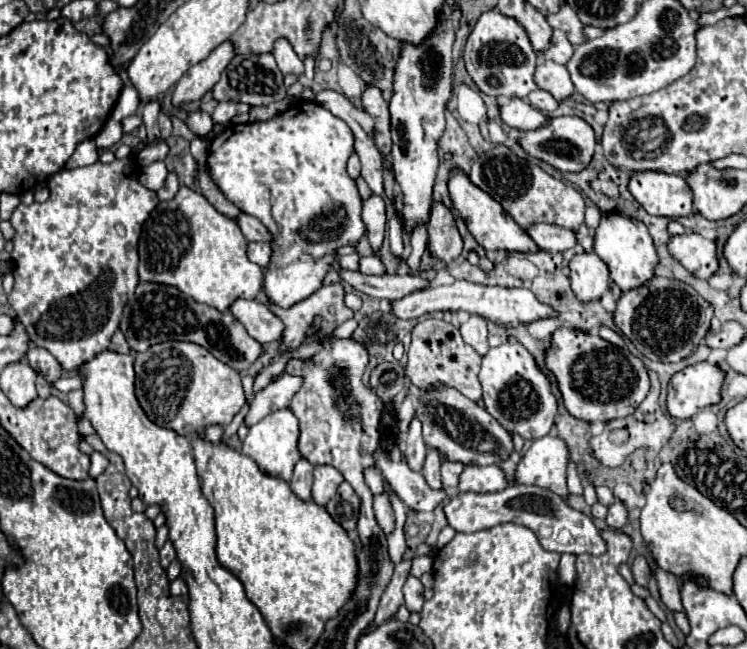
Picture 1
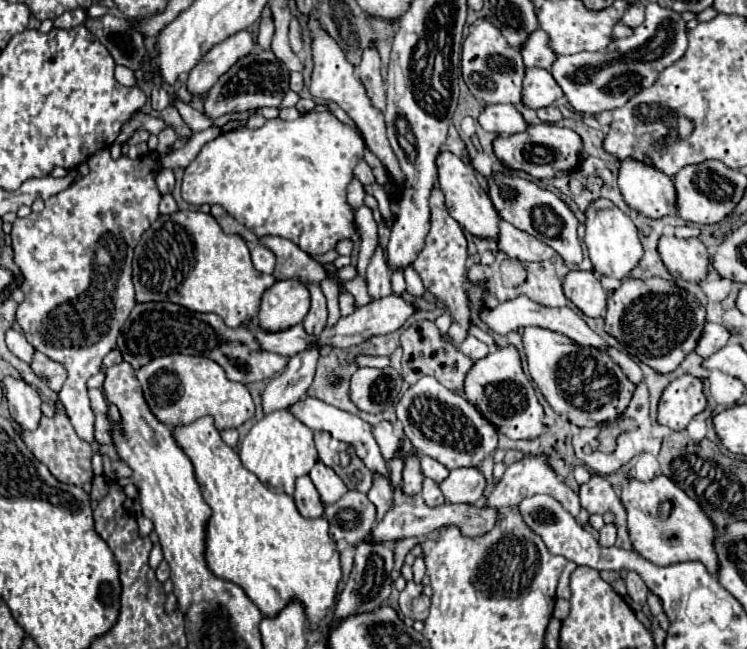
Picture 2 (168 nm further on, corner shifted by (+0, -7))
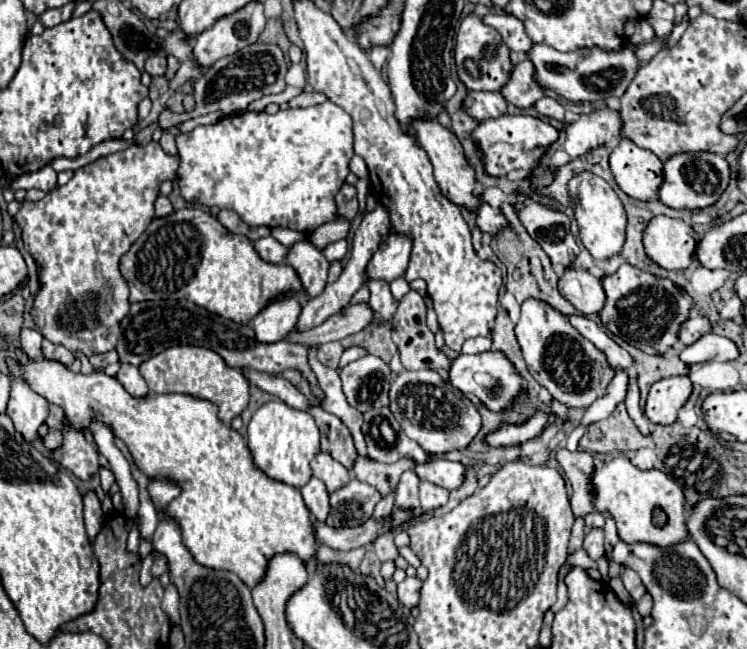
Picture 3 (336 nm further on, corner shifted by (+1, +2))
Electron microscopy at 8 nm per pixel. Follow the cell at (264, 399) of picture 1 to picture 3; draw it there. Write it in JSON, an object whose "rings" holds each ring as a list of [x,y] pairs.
{"rings":[[[309,238],[299,240],[291,246],[291,250],[285,256],[285,264],[289,264],[297,270],[303,288],[307,292],[307,298],[318,296],[327,284],[327,270],[329,262],[321,252],[309,242]]]}

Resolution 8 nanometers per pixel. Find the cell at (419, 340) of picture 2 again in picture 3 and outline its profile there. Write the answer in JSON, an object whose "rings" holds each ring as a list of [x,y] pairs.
{"rings":[[[409,290],[405,294],[405,298],[399,302],[397,312],[393,316],[393,322],[391,322],[391,326],[393,326],[393,342],[399,348],[401,362],[403,362],[403,366],[407,370],[423,370],[423,368],[431,368],[431,370],[445,368],[445,370],[449,370],[451,360],[447,360],[447,356],[441,350],[435,348],[435,336],[425,324],[425,314],[427,314],[427,308],[425,308],[423,298],[415,290]]]}

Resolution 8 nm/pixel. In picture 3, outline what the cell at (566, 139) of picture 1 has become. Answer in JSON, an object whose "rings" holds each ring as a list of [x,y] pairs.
{"rings":[[[503,114],[499,118],[487,118],[483,122],[479,122],[479,126],[471,132],[471,140],[477,146],[477,150],[483,154],[485,160],[485,172],[489,176],[505,176],[511,170],[517,168],[527,168],[527,164],[535,164],[537,156],[541,156],[541,152],[545,152],[545,148],[549,148],[549,144],[553,144],[553,140],[557,140],[557,130],[533,116],[509,116]]]}

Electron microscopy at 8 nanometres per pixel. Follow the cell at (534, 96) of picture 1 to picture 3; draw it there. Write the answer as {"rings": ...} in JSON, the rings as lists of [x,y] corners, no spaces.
{"rings":[[[543,96],[541,100],[537,100],[535,104],[535,110],[541,114],[541,116],[547,116],[547,118],[555,118],[555,120],[565,120],[565,108],[555,100],[555,98],[549,98],[549,96]]]}

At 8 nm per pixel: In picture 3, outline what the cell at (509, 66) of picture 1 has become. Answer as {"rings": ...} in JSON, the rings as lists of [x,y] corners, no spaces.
{"rings":[[[469,14],[461,22],[455,38],[453,56],[455,56],[457,76],[469,90],[501,90],[509,80],[509,72],[511,72],[509,48],[505,48],[497,32],[485,26],[481,18],[477,18],[475,14]]]}

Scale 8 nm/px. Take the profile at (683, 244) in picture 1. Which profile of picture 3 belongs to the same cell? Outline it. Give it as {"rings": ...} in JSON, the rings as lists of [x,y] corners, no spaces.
{"rings":[[[653,216],[643,230],[647,256],[665,270],[685,270],[697,246],[695,230],[677,218]]]}

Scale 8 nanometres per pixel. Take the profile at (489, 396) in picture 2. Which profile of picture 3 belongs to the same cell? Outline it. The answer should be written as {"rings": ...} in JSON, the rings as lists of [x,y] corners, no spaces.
{"rings":[[[481,352],[473,356],[457,356],[449,368],[449,384],[465,396],[481,402],[485,408],[501,412],[513,404],[515,396],[523,390],[523,378],[501,352]]]}

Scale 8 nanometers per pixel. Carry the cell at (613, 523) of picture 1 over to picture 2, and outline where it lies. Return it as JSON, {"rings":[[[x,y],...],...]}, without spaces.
{"rings":[[[608,523],[600,529],[600,545],[604,547],[610,547],[616,543],[616,525],[614,523]]]}

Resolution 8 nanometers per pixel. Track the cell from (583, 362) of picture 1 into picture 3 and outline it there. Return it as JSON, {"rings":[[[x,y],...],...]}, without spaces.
{"rings":[[[527,298],[521,304],[521,316],[515,324],[515,336],[523,350],[527,368],[531,376],[549,390],[549,394],[565,406],[571,408],[587,408],[597,398],[605,394],[615,370],[605,364],[605,356],[597,352],[597,348],[585,340],[569,320],[537,298]]]}

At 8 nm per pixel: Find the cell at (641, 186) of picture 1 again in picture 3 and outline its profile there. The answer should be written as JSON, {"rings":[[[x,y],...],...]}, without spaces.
{"rings":[[[621,138],[609,154],[609,166],[627,196],[637,200],[657,198],[663,180],[663,162],[653,152],[639,148],[629,138]]]}

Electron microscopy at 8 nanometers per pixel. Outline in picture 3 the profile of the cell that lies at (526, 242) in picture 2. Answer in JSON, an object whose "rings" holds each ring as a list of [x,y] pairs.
{"rings":[[[481,204],[477,210],[477,228],[481,232],[489,232],[491,236],[495,236],[501,228],[505,228],[505,218],[501,214],[499,208],[491,208],[489,204]]]}

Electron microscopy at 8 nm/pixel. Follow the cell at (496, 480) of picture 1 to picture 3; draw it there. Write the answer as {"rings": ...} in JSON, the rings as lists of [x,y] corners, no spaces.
{"rings":[[[433,460],[429,464],[415,464],[413,472],[419,476],[419,480],[437,484],[447,490],[455,490],[463,484],[465,466],[461,462],[449,462],[449,460]]]}

